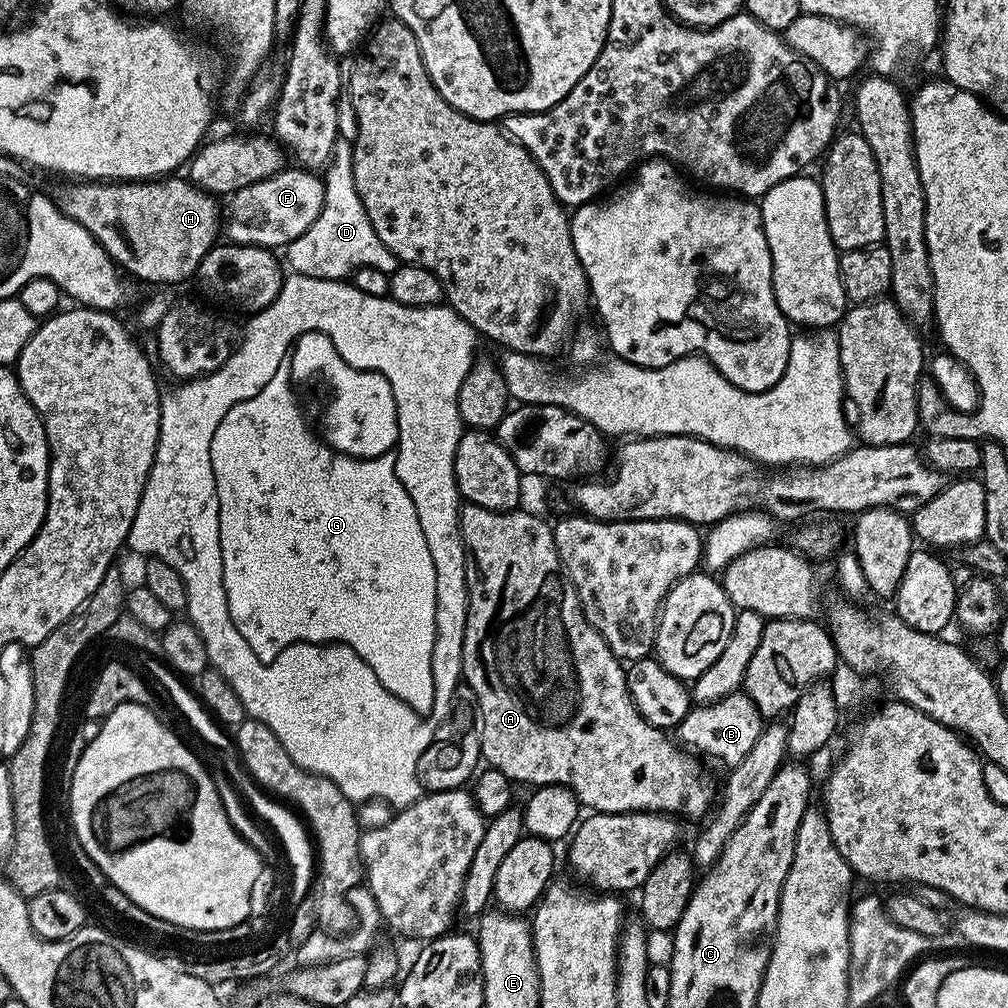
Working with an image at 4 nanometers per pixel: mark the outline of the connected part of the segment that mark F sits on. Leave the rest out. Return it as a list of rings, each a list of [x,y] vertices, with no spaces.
[[[286,168],[278,175],[231,193],[224,216],[224,234],[231,243],[280,250],[314,224],[325,204],[324,181],[307,169],[293,169]]]

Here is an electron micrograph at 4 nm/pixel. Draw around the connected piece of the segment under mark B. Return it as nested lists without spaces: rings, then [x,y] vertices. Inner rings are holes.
[[[732,692],[718,703],[701,707],[699,711],[700,716],[690,714],[674,729],[675,739],[685,749],[696,754],[705,752],[710,759],[717,760],[720,764],[728,764],[727,766],[742,762],[742,758],[746,758],[746,754],[754,750],[754,742],[758,742],[762,731],[762,717],[747,692]]]

